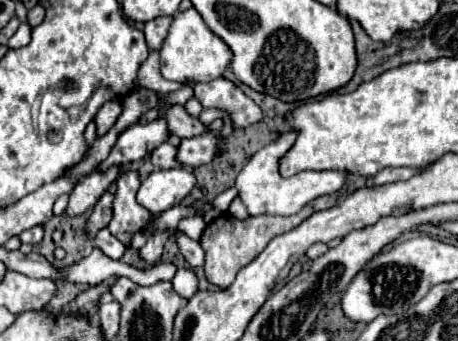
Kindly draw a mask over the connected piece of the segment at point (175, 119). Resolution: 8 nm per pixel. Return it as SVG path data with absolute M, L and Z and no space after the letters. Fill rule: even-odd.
M175 104L175 106L169 106L165 110L161 110L159 114L161 118L167 118L167 130L171 130L171 134L179 136L179 138L193 138L193 136L199 136L203 130L211 128L211 130L219 130L221 128L221 120L215 120L213 124L209 126L203 126L199 122L199 118L193 118L185 112L183 106Z

